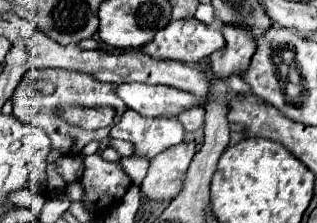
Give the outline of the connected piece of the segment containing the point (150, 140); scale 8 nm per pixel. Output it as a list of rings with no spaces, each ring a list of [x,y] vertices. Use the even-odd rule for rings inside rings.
[[[126,110],[110,136],[134,142],[134,154],[152,160],[162,150],[180,144],[184,140],[184,128],[176,118],[144,118],[134,110]]]

